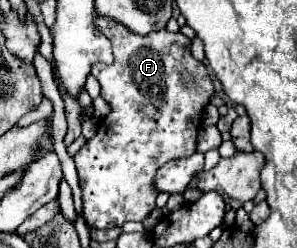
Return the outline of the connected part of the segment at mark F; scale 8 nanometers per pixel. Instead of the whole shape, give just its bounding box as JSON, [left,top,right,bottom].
[73,16,213,228]

